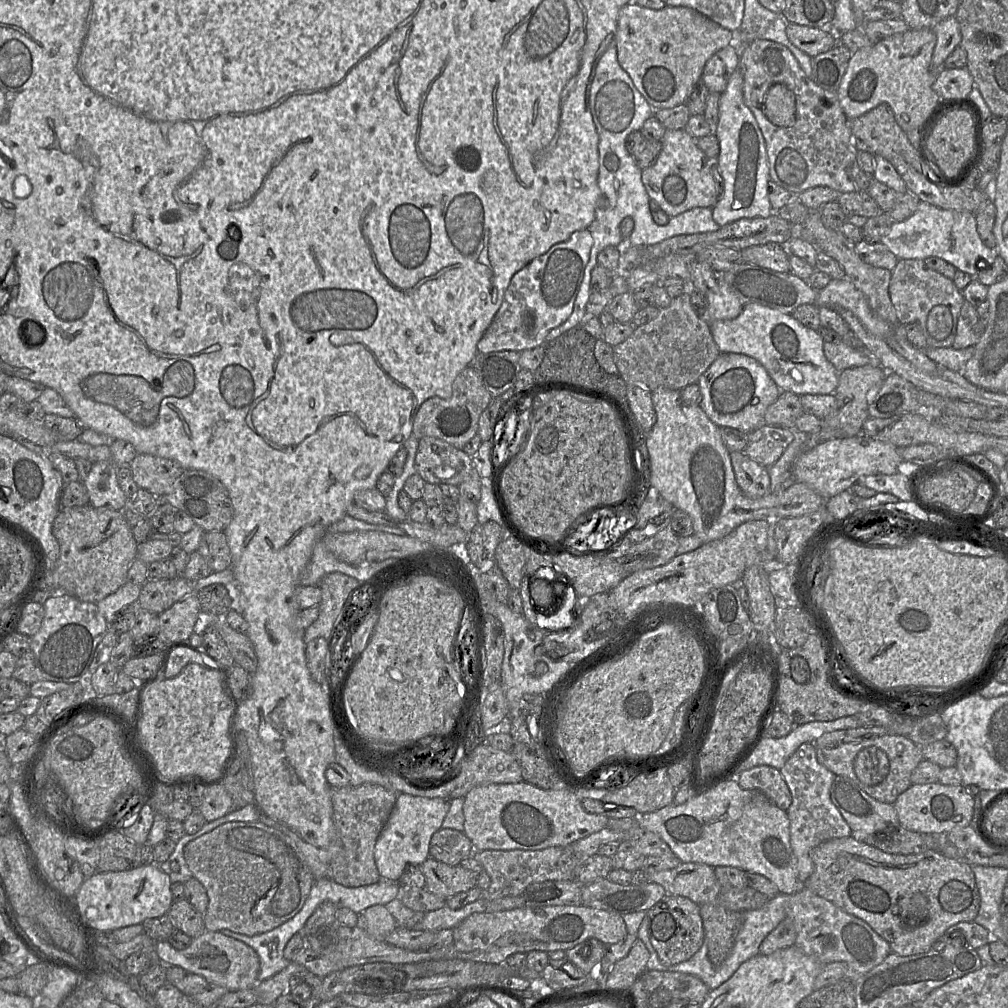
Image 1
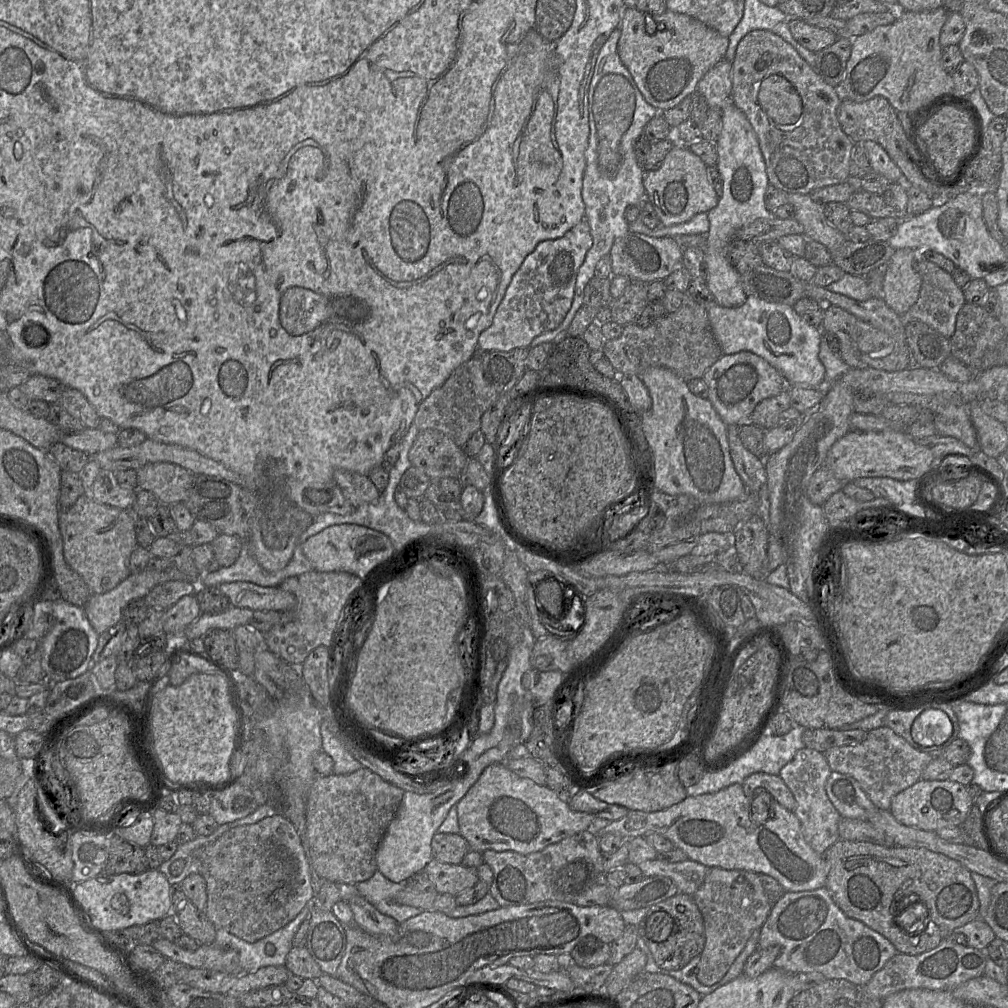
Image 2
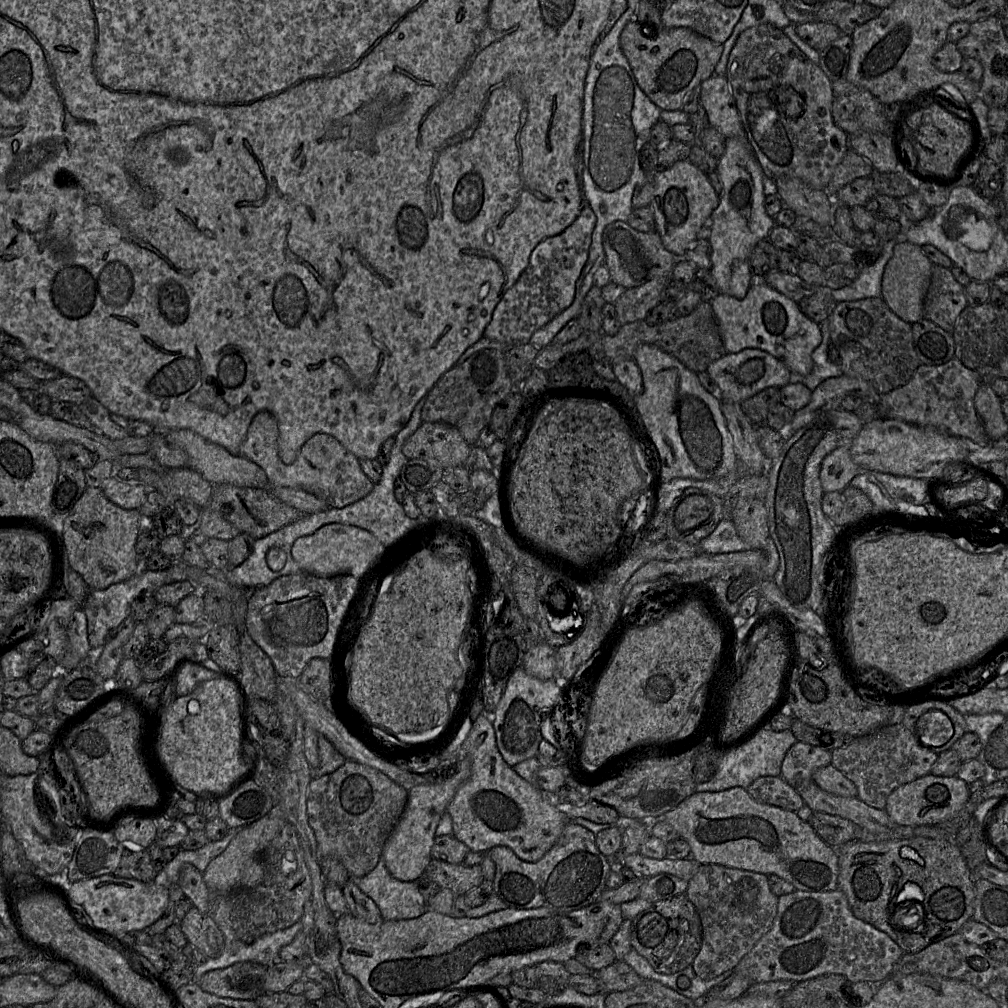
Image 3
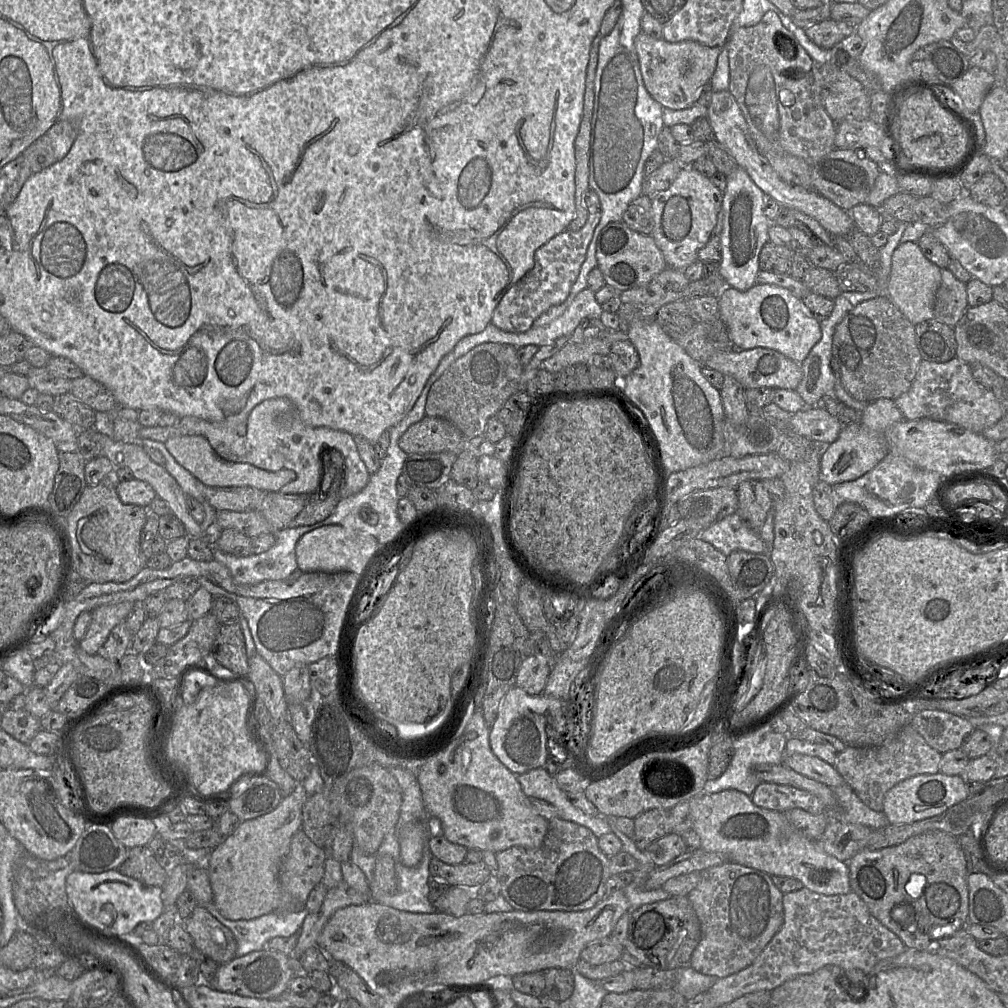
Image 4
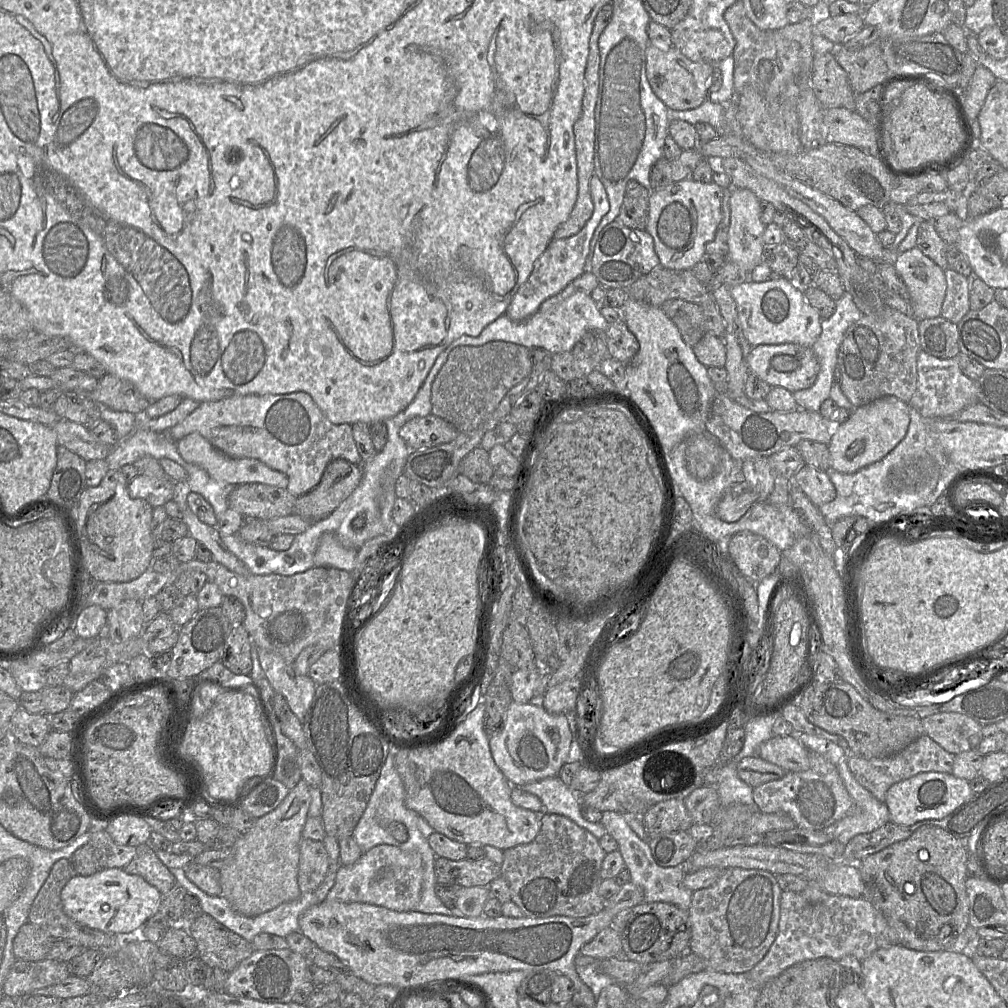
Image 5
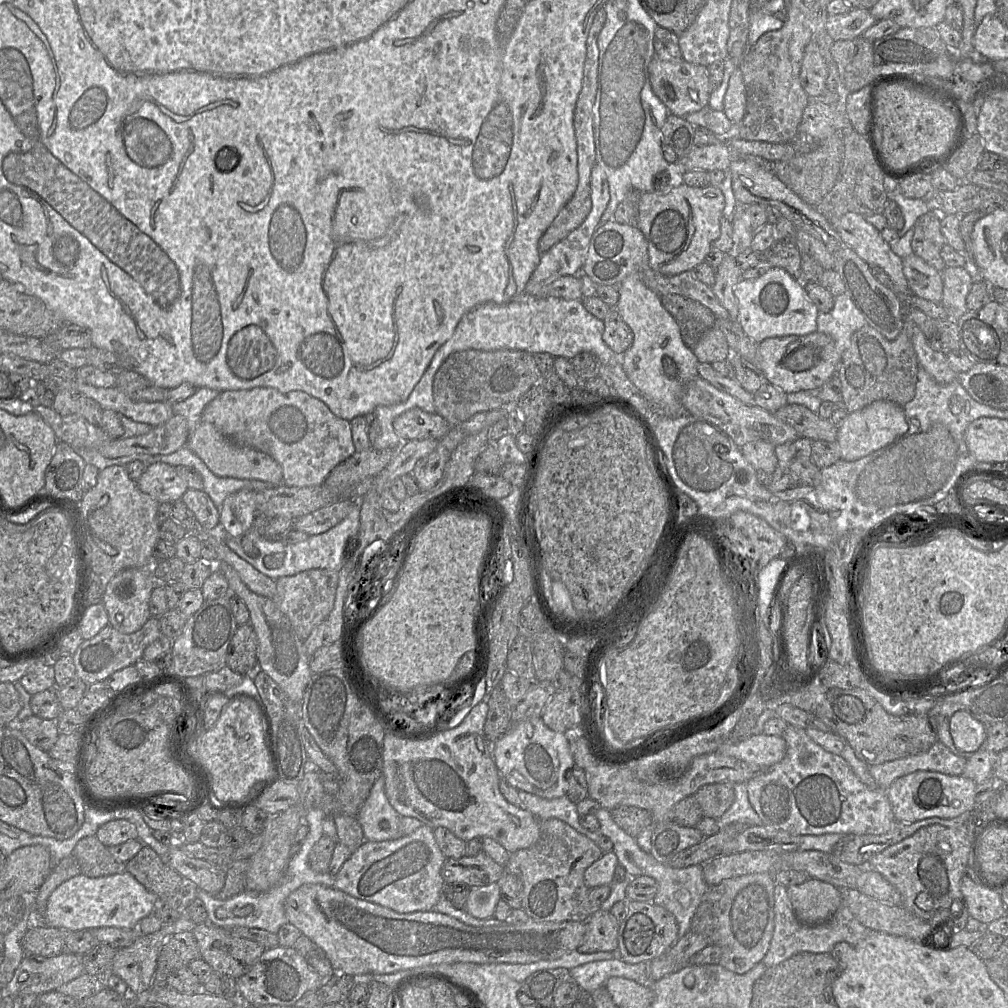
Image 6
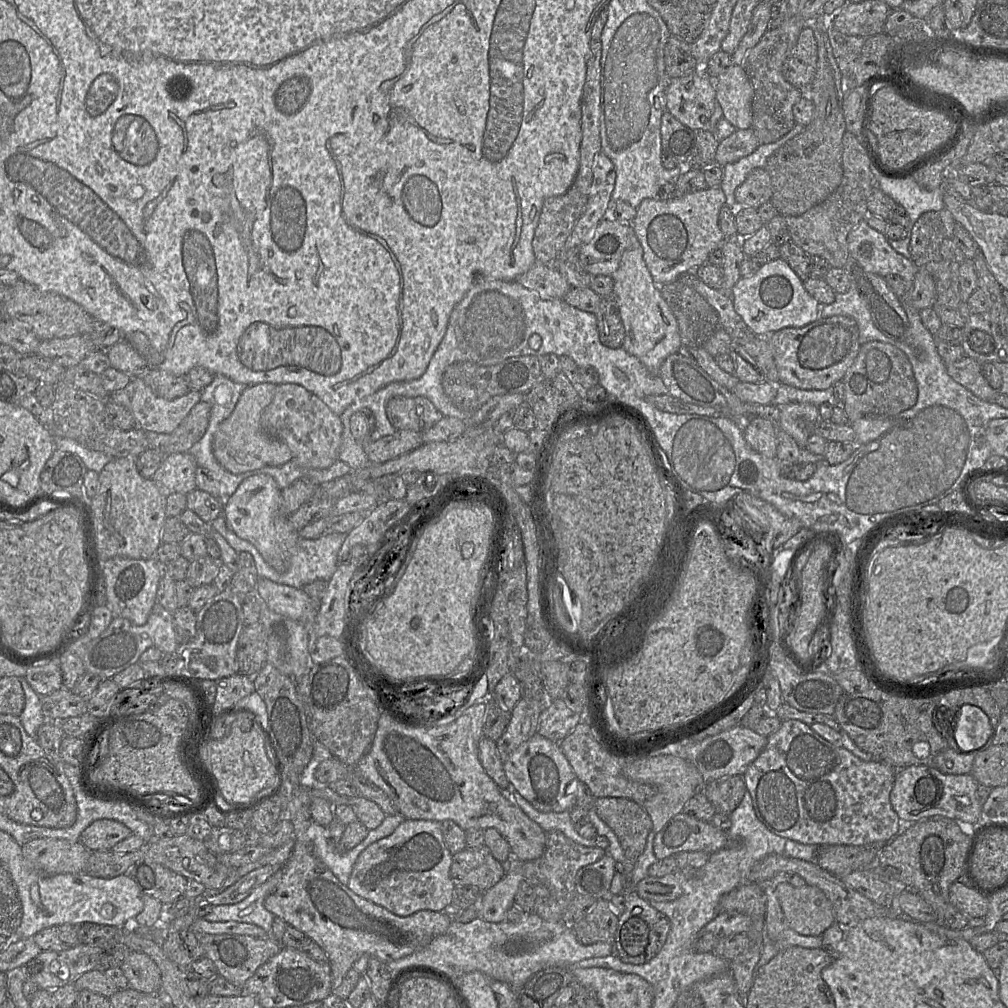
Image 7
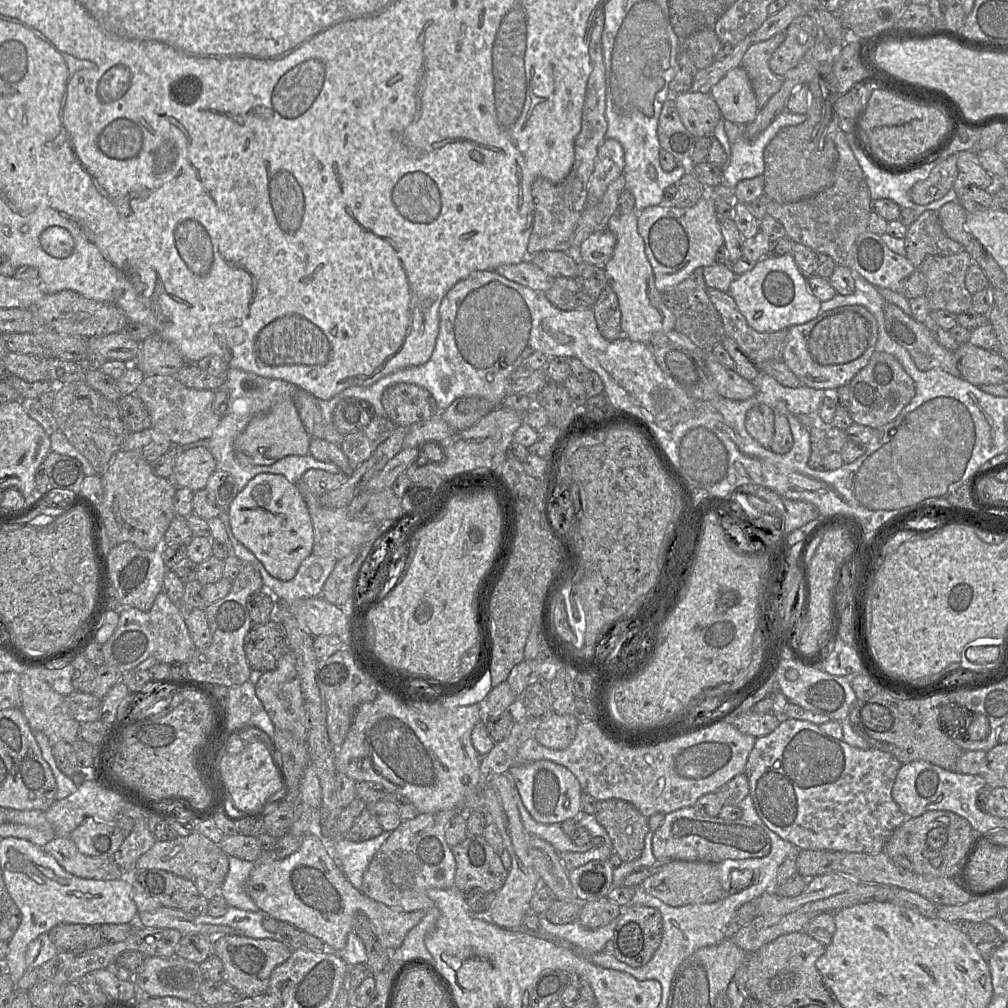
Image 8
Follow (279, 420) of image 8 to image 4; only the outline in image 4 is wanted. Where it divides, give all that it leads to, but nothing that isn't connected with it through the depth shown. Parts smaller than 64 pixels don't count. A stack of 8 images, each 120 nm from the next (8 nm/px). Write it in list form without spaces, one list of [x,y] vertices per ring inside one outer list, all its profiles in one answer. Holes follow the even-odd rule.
[[[184,435],[168,439],[164,442],[167,451],[175,460],[190,472],[197,480],[208,487],[253,487],[265,492],[277,492],[284,485],[296,478],[295,471],[281,469],[275,472],[266,471],[249,463],[235,463],[220,458],[208,440],[201,435]]]

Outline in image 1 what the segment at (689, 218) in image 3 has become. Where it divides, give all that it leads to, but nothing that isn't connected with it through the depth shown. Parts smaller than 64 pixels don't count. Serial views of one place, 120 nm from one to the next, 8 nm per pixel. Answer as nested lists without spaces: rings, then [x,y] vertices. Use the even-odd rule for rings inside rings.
[[[684,129],[666,130],[662,138],[662,150],[657,162],[642,170],[642,182],[648,196],[671,218],[697,207],[713,208],[719,200],[718,182],[714,179],[711,167],[716,161],[710,160],[698,147],[697,139],[691,137]]]

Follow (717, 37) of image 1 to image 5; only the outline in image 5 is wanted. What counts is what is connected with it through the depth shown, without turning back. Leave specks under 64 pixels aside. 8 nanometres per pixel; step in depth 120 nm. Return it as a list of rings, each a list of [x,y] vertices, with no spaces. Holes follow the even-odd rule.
[[[650,43],[646,49],[646,75],[650,87],[657,98],[672,110],[692,110],[708,99],[709,82],[716,65],[691,61],[674,46],[661,50]]]

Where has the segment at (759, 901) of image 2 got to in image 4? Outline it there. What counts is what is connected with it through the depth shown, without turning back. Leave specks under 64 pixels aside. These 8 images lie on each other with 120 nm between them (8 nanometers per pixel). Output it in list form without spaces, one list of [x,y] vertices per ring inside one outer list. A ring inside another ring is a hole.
[[[726,862],[701,871],[697,886],[687,896],[700,922],[700,941],[689,965],[702,974],[724,978],[752,964],[783,924],[783,895],[770,875],[751,867]]]

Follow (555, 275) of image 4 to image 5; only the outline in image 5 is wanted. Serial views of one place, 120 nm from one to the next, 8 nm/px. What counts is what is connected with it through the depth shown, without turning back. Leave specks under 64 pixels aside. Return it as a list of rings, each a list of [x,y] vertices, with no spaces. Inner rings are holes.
[[[596,175],[590,180],[590,193],[594,205],[591,218],[577,234],[564,239],[552,239],[543,254],[534,263],[528,279],[519,287],[506,309],[512,321],[520,322],[538,311],[541,304],[548,298],[561,292],[569,283],[585,272],[586,259],[590,250],[590,242],[594,231],[602,217],[609,212],[609,200],[604,185]]]

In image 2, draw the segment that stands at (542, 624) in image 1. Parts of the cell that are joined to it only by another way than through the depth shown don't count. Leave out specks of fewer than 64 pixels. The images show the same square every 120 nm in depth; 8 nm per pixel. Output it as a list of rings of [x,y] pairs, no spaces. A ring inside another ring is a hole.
[[[567,586],[565,590],[565,608],[562,618],[542,617],[544,625],[549,633],[557,637],[573,638],[582,628],[585,622],[585,598],[574,587]]]

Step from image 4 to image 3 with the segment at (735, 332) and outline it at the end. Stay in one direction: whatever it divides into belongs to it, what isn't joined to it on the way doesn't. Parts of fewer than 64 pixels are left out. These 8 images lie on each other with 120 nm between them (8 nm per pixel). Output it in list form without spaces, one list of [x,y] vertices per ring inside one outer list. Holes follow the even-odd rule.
[[[756,277],[744,299],[719,294],[711,301],[719,332],[727,353],[746,348],[768,352],[781,360],[795,377],[804,377],[813,369],[812,353],[822,341],[820,325],[808,318],[798,303]]]

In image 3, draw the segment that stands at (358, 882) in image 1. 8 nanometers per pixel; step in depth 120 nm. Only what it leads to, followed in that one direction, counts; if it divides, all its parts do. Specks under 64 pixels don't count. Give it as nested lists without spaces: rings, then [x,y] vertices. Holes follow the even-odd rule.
[[[346,760],[346,762],[341,767],[339,767],[336,771],[330,774],[324,775],[319,778],[312,778],[308,786],[308,792],[307,792],[307,817],[308,817],[308,823],[312,828],[317,841],[317,857],[319,864],[320,861],[326,857],[335,857],[343,864],[350,878],[351,877],[360,878],[371,872],[376,867],[379,858],[381,857],[384,844],[388,836],[392,832],[394,826],[398,822],[406,806],[407,797],[408,797],[408,791],[399,784],[397,784],[396,782],[394,782],[393,780],[391,780],[387,775],[385,775],[384,773],[373,767],[358,763],[353,760]]]

